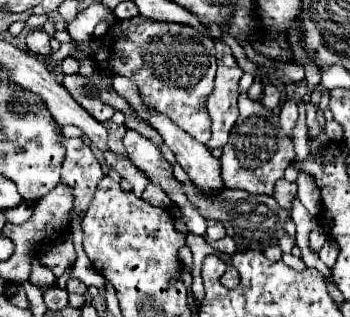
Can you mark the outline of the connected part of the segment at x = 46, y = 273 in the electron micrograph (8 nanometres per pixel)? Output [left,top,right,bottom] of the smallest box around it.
[29,257,55,291]

